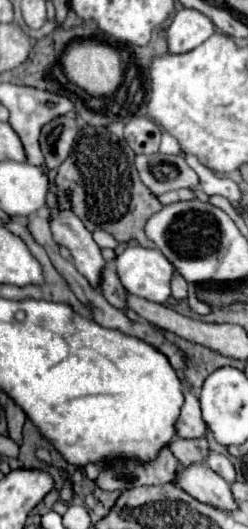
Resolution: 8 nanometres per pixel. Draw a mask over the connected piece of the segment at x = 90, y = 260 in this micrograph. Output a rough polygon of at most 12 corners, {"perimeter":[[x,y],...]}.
{"perimeter":[[48,188],[56,244],[72,252],[76,270],[100,288],[106,260],[82,220],[60,210]]}

